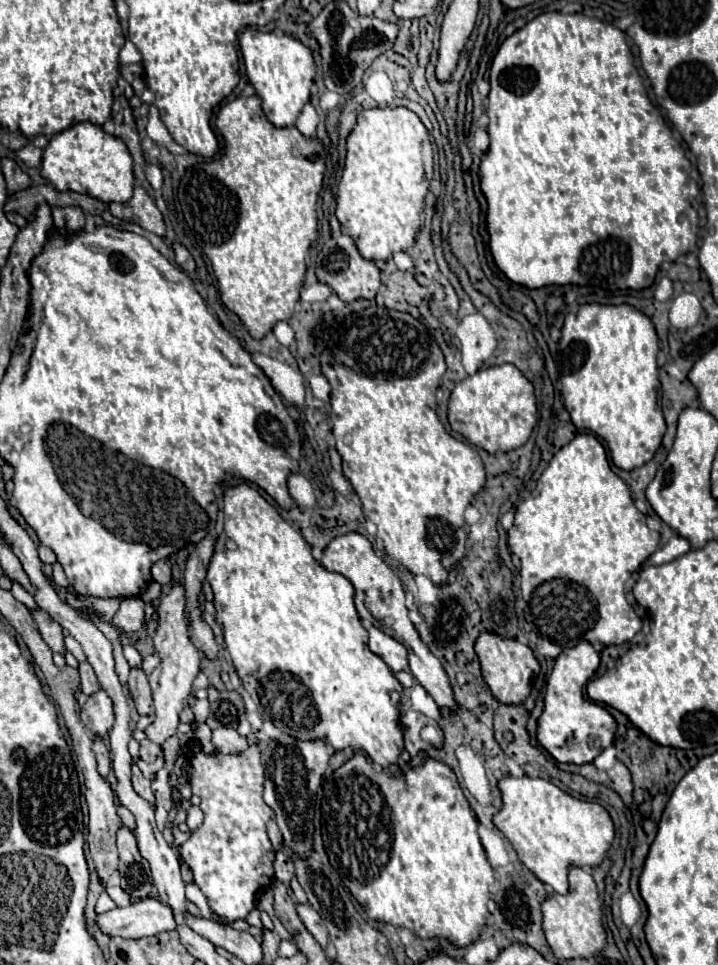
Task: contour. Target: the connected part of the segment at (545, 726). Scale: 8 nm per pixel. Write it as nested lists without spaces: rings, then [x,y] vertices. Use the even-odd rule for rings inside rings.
[[[580,642],[560,652],[548,676],[544,708],[536,724],[536,740],[558,764],[590,764],[614,740],[616,722],[612,714],[584,696],[584,684],[596,672],[598,664],[600,656],[596,648],[588,642]]]

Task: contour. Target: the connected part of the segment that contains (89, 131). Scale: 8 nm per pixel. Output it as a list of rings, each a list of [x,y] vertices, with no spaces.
[[[90,122],[74,124],[50,138],[50,144],[42,154],[42,176],[50,180],[58,190],[88,194],[106,204],[130,200],[134,190],[132,156],[126,144],[118,136],[106,134],[102,126]]]

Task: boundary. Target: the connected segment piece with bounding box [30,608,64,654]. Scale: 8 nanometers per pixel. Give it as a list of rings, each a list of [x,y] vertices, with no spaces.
[[[34,608],[30,610],[32,612],[32,618],[38,626],[38,632],[40,636],[44,638],[44,642],[52,648],[52,652],[60,652],[64,654],[64,636],[62,636],[62,628],[60,624],[56,624],[44,610],[40,608]]]

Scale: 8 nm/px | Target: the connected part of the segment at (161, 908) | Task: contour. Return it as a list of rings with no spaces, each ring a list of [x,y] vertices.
[[[146,898],[126,908],[114,908],[112,912],[100,914],[96,922],[104,934],[122,938],[144,938],[176,930],[172,908],[158,898]]]

